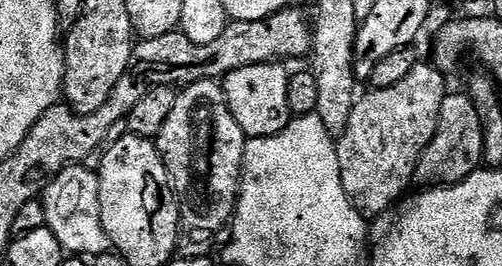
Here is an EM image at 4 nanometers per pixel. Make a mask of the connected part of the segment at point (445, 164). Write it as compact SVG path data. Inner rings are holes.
M449 91L438 114L438 126L434 138L430 138L430 146L426 146L422 158L418 158L414 181L417 185L424 184L420 186L461 184L483 164L484 127L478 118L478 110L474 110L474 102L470 102L470 98L463 91Z

